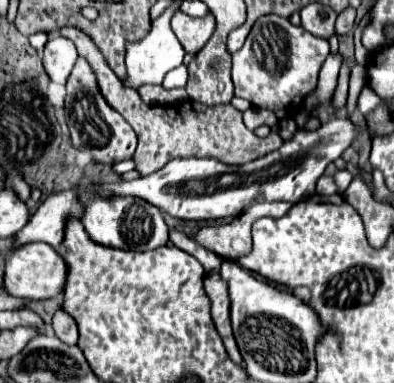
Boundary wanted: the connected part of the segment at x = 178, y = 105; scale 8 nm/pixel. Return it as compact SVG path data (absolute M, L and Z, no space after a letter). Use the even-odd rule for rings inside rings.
M75 26L61 28L61 36L75 42L79 56L87 58L89 64L97 70L97 80L101 86L101 92L105 94L105 100L131 124L135 130L139 144L133 154L133 160L137 164L137 172L147 176L157 170L161 170L169 160L175 158L215 158L225 164L245 164L253 158L259 158L261 154L267 154L269 150L277 150L281 146L281 136L277 132L271 132L267 138L255 136L243 122L243 114L233 104L219 104L219 106L205 106L199 102L175 102L175 104L145 104L137 90L131 90L123 86L123 82L117 78L117 74L107 64L105 56L101 54L99 46L93 42L91 36L87 36L83 30Z

